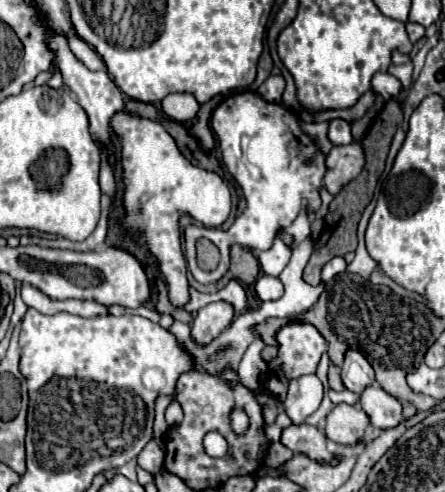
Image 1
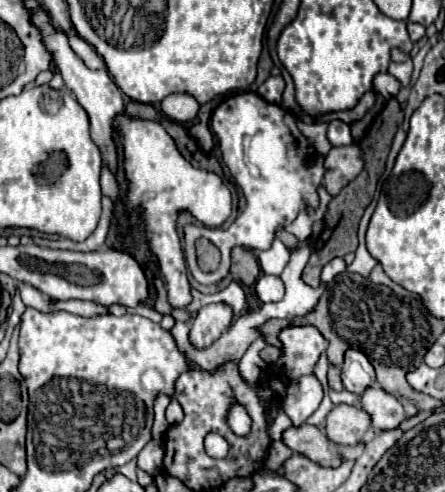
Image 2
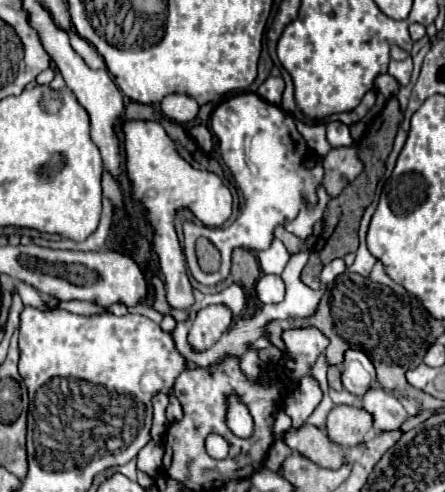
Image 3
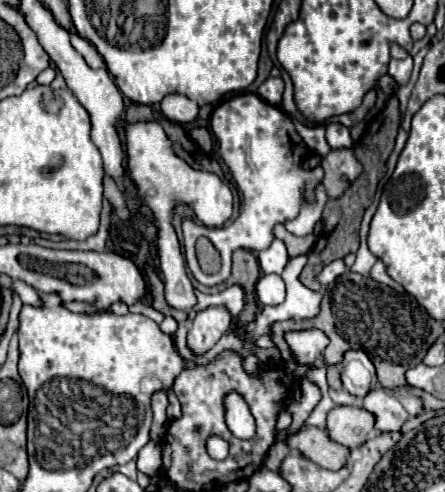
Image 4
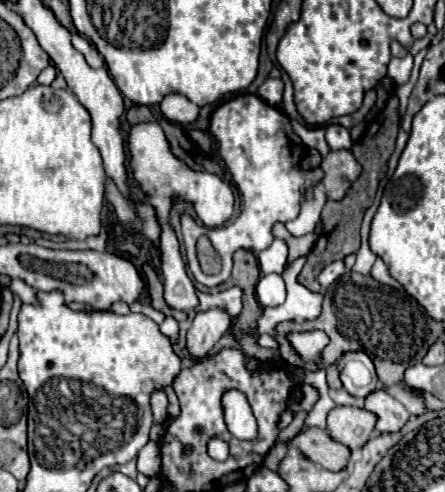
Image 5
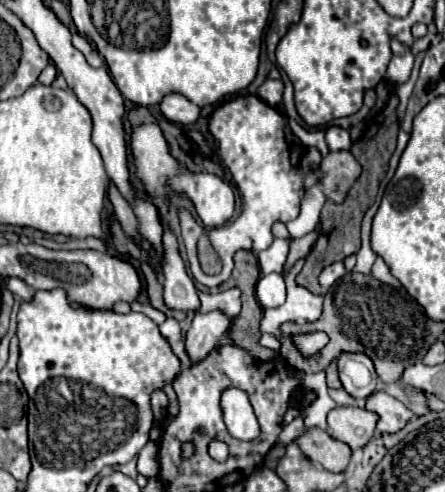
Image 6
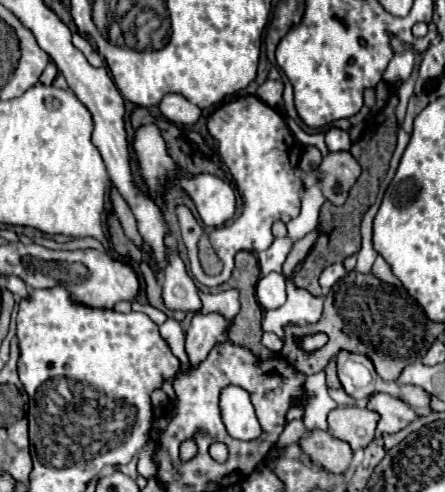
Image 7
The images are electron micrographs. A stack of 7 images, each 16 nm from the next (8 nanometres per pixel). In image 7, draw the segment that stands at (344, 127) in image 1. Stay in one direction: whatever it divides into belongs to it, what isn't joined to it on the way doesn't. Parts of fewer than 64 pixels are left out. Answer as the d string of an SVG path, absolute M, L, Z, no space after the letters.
M330 128L326 132L326 144L330 152L340 152L340 150L350 150L350 136L346 130L340 128Z

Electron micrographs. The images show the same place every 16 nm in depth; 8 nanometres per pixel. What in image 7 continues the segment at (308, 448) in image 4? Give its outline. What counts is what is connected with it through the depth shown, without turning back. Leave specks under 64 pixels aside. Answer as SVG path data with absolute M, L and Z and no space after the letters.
M324 430L306 432L306 436L302 436L298 440L298 446L302 448L304 454L310 456L310 460L314 464L320 464L322 468L326 468L328 472L334 472L334 474L346 472L346 468L350 466L350 460L352 460L350 446L342 440L332 438Z

